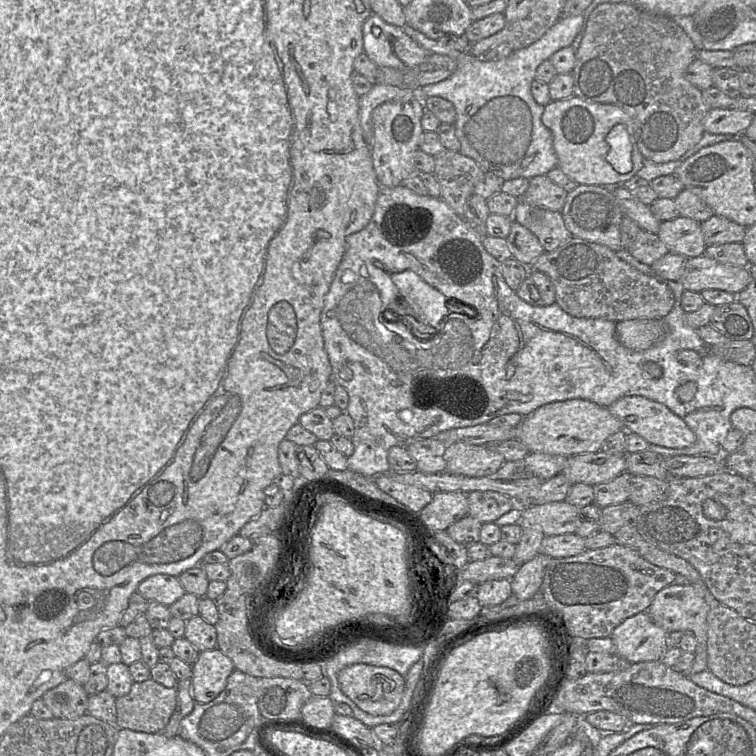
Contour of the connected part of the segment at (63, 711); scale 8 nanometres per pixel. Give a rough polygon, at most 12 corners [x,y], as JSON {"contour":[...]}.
{"contour":[[68,678],[41,699],[53,718],[87,712],[83,685]]}

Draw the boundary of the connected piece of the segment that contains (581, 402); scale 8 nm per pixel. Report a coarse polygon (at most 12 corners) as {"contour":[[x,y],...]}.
{"contour":[[584,399],[545,404],[517,437],[530,452],[570,457],[601,450],[623,429]]}

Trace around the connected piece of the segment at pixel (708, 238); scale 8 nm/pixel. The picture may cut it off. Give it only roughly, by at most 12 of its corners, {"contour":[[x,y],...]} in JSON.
{"contour":[[714,214],[701,222],[707,246],[741,243],[748,227]]}

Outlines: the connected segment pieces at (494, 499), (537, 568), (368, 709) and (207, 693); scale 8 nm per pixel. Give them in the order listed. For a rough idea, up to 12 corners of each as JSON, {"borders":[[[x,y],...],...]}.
{"borders":[[[496,491],[468,493],[468,514],[495,522],[516,506]],[[540,552],[510,579],[521,600],[541,587],[549,558]],[[359,663],[342,669],[342,692],[373,716],[399,706],[405,677]],[[217,647],[192,666],[192,697],[213,701],[235,670]]]}

